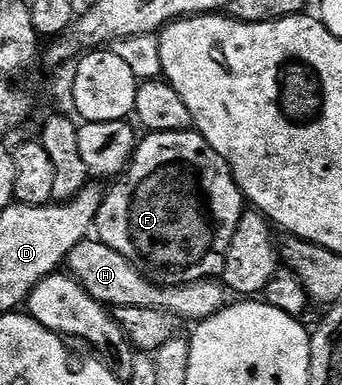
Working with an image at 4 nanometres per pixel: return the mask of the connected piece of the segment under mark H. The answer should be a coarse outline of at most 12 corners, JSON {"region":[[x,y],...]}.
{"region":[[98,238],[67,271],[99,304],[209,320],[230,293],[219,279],[166,288]]}

